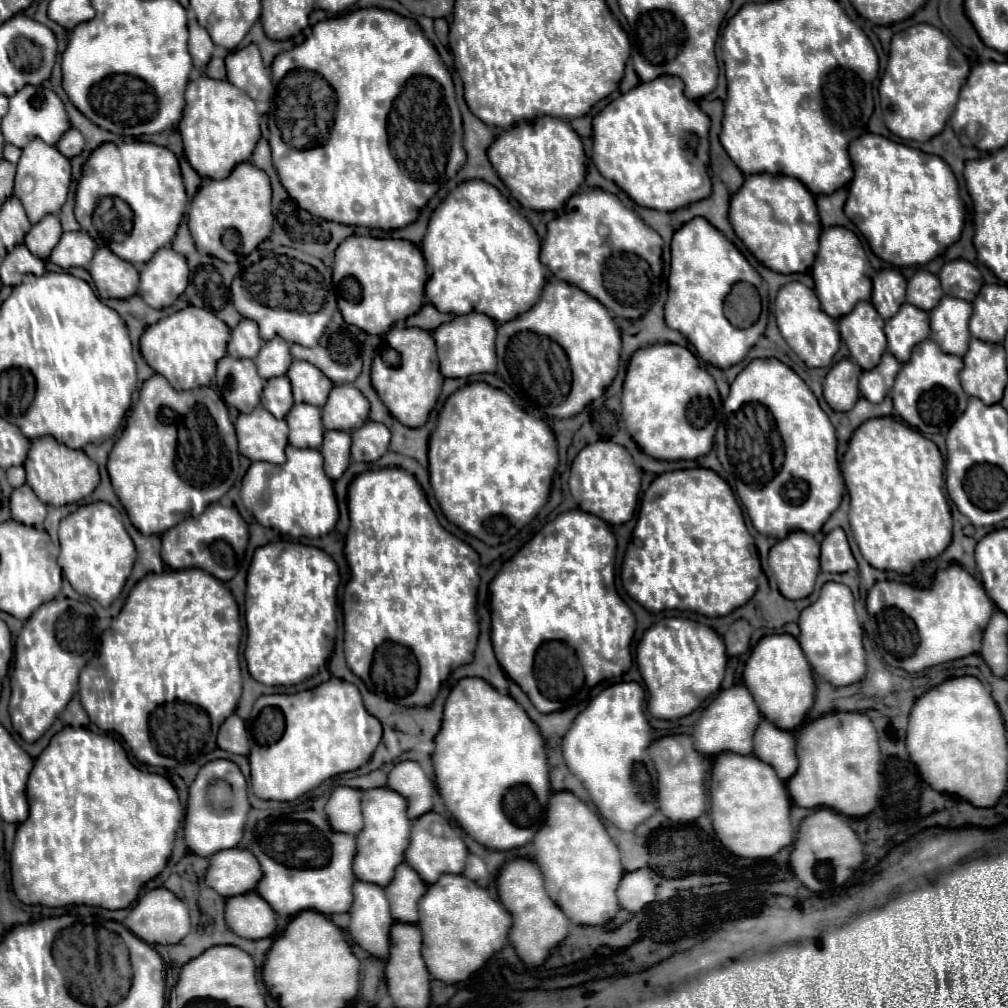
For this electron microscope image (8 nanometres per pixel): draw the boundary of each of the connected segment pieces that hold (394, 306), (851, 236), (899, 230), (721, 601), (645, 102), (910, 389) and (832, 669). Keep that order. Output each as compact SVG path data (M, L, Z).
M351 235L335 251L332 280L343 297L338 301L343 319L367 333L385 335L391 325L419 311L425 293L427 269L419 247L411 241Z
M827 227L819 237L819 251L811 267L815 281L815 291L821 301L821 307L833 319L847 315L859 301L869 301L871 297L871 275L873 267L861 247L859 237L847 227Z
M863 133L849 145L853 179L845 215L869 241L873 253L895 267L925 265L961 235L965 213L951 167L937 155Z
M705 467L669 471L653 479L649 489L643 493L633 539L627 545L621 567L621 583L631 599L655 613L665 609L689 609L707 617L727 615L753 597L757 591L759 573L761 563L755 541L745 527L741 507L737 505L725 479Z
M659 75L649 83L639 83L619 99L611 101L593 119L593 163L605 179L615 181L637 205L675 211L711 193L709 167L709 117L699 105L683 95L683 81L677 75Z
M931 339L921 341L917 347L913 347L913 355L907 363L901 365L901 371L897 373L891 399L895 413L915 427L921 433L947 433L947 429L953 425L953 421L965 411L967 407L967 395L959 381L959 371L963 367L963 359L957 355L949 355L937 347Z
M827 581L815 603L805 607L799 617L799 643L813 671L825 677L831 685L849 685L865 675L863 631L853 607L853 593L847 585Z

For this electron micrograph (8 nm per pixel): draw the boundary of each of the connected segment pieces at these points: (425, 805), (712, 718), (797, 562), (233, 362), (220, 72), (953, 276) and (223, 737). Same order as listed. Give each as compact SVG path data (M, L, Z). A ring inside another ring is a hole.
M401 761L389 771L389 783L393 791L407 799L407 811L411 819L421 817L433 807L435 785L425 775L417 761Z
M733 685L729 689L719 691L719 695L707 705L699 721L695 723L693 737L695 737L695 749L701 755L717 755L721 751L733 751L739 755L751 755L753 751L753 731L757 729L761 715L757 711L757 705L753 703L753 697L749 691L745 691L745 685Z
M793 531L793 535L779 539L771 547L767 564L769 568L765 569L765 573L771 588L778 589L787 599L803 599L813 593L813 585L819 573L819 543L805 531Z
M225 355L217 363L215 381L225 403L237 407L241 413L249 413L259 405L265 381L257 375L251 359L233 359Z
M213 55L213 59L207 63L205 75L213 77L213 79L225 79L225 63L223 63L223 57L221 55Z
M953 259L945 263L939 271L939 279L945 289L945 295L953 295L965 301L973 301L983 285L979 269L963 259Z
M233 713L223 725L217 735L217 745L229 753L247 755L249 753L249 741L247 741L247 729L245 721Z

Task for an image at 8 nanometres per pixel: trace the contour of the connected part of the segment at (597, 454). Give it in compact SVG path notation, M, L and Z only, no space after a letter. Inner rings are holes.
M597 441L577 453L571 465L569 489L575 503L583 511L605 519L609 525L621 525L633 517L633 511L637 507L641 473L643 471L635 465L633 457L623 445L617 445L613 441Z

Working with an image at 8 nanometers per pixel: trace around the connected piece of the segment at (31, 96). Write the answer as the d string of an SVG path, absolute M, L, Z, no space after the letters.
M25 87L21 91L17 91L13 97L9 97L9 111L7 115L1 119L1 129L5 135L5 141L17 147L25 147L31 139L39 137L49 145L55 145L57 139L69 129L69 119L65 113L65 107L61 103L61 99L45 87Z

